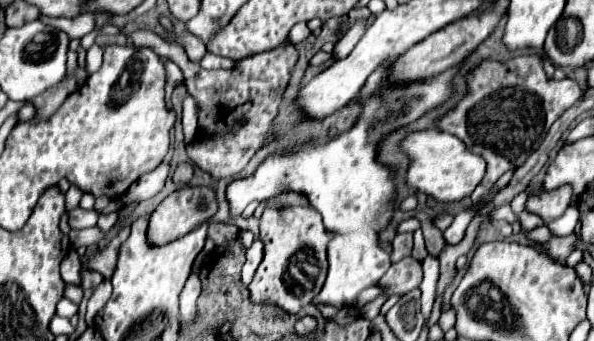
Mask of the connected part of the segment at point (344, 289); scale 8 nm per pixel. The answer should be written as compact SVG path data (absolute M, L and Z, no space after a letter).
M390 61L376 69L362 87L358 95L362 101L362 117L358 119L356 127L342 133L324 147L302 147L284 153L274 153L256 169L254 175L236 179L232 183L234 187L226 189L226 199L232 217L240 215L248 203L260 203L280 191L292 189L304 193L310 205L322 215L324 227L336 233L336 237L328 245L326 283L318 297L312 301L316 307L330 305L340 309L346 305L356 305L358 295L364 289L374 287L380 281L382 273L386 273L386 269L392 265L388 263L388 253L378 247L378 231L384 229L392 217L394 181L390 171L376 163L376 145L392 129L398 129L418 119L428 109L444 103L450 93L450 79L454 75L454 69L444 71L432 77L430 81L424 81L422 85L412 83L406 85L406 89L398 87L376 95L376 89L384 77L382 71L388 65Z

